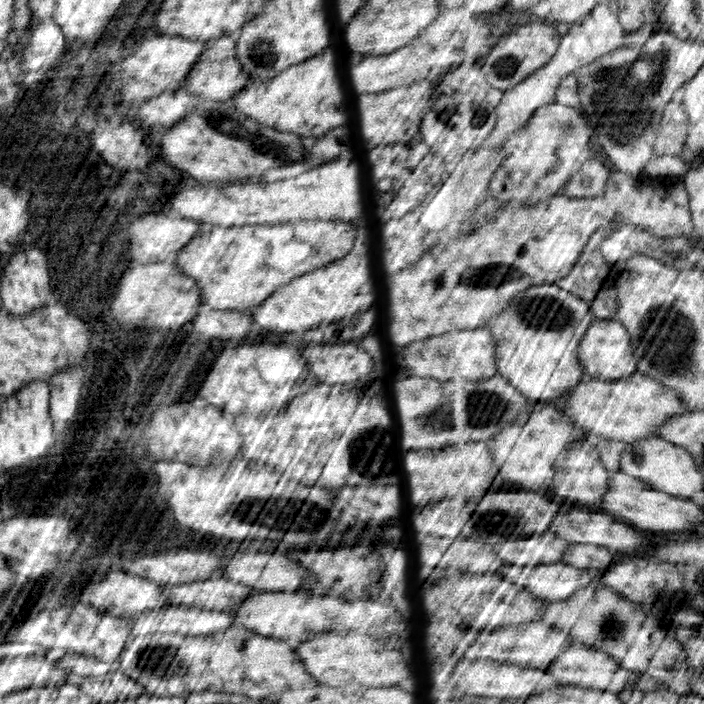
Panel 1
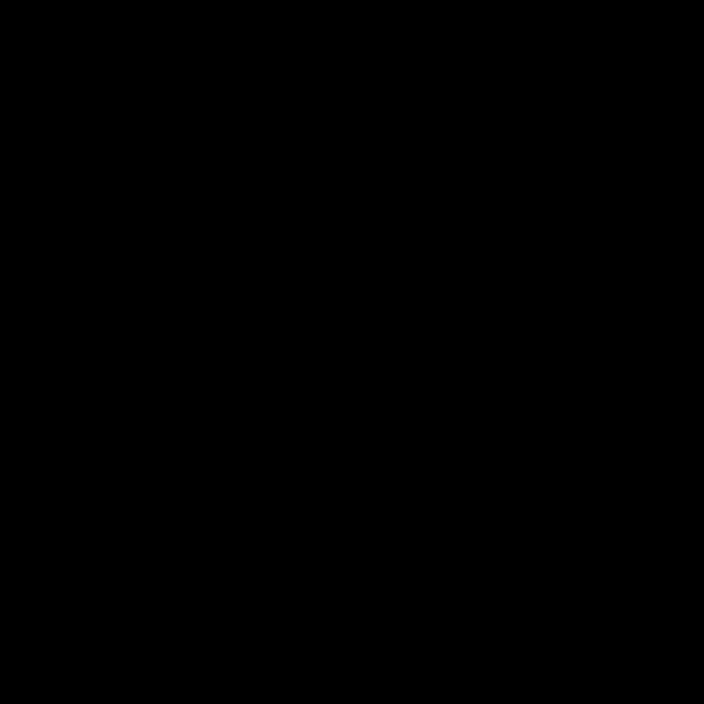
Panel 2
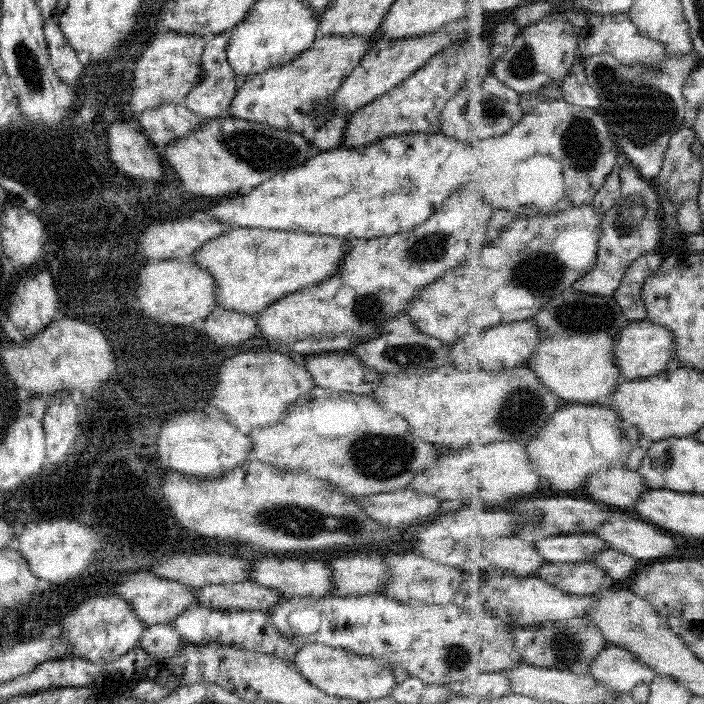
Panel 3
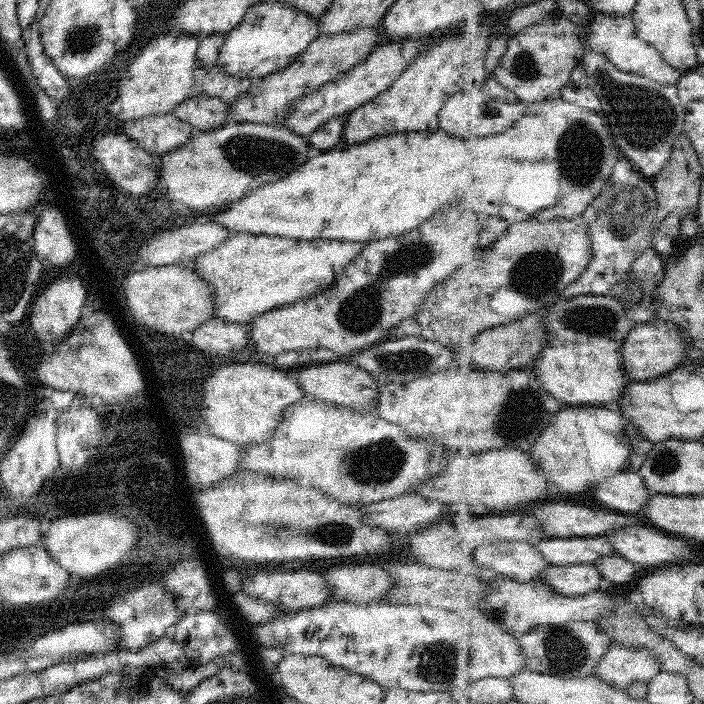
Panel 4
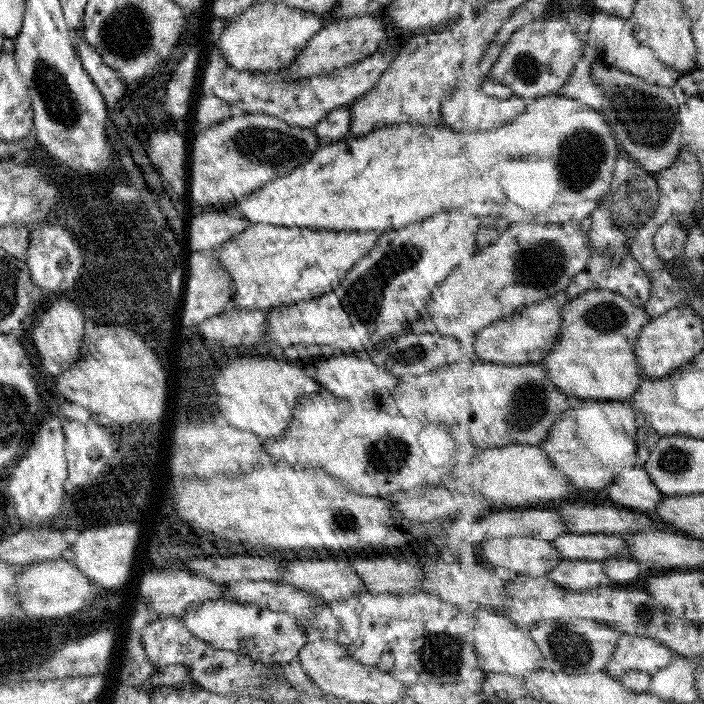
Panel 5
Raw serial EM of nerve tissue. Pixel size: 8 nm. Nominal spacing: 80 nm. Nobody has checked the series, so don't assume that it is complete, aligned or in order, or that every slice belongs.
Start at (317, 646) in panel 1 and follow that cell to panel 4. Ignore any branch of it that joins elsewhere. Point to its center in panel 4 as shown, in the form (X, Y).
(306, 679)

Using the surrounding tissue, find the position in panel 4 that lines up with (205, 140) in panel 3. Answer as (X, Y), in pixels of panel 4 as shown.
(188, 147)

